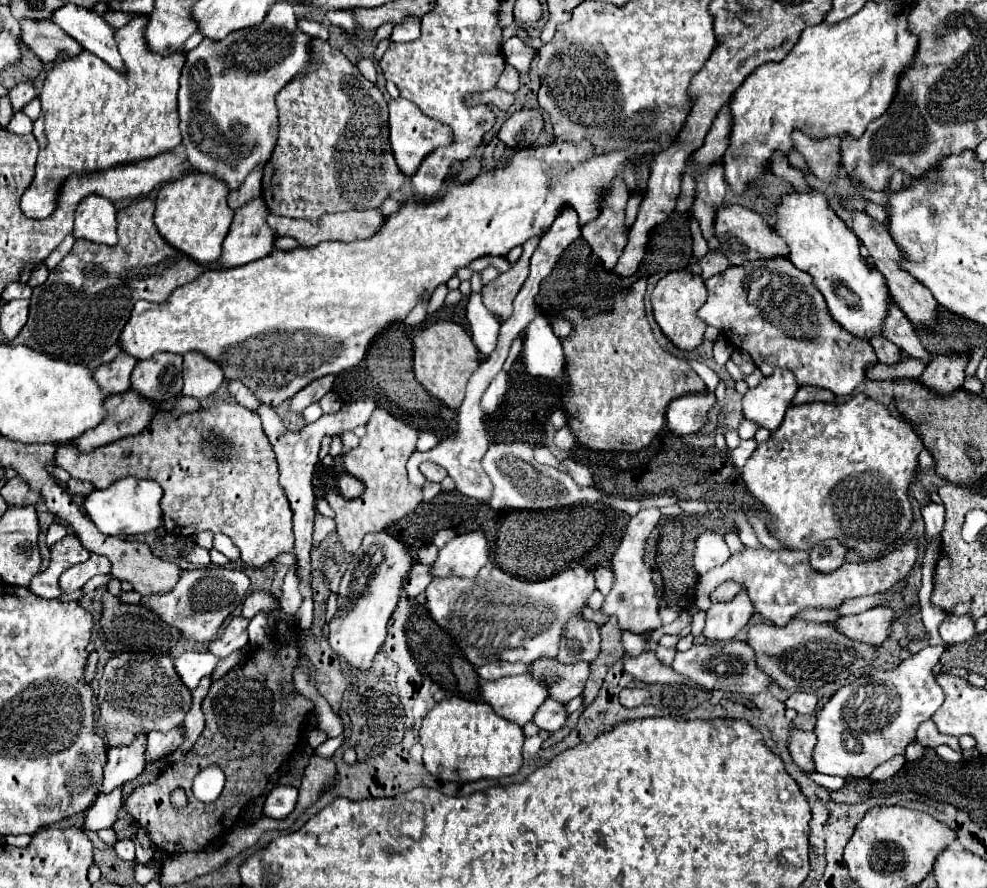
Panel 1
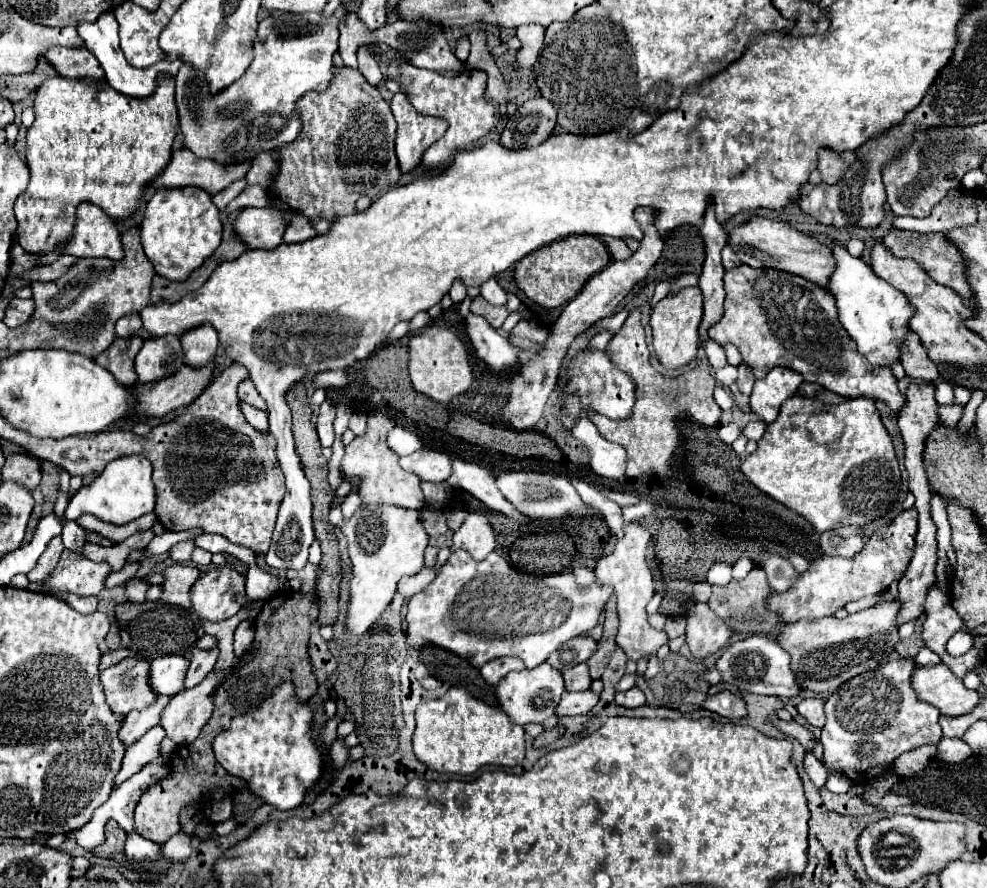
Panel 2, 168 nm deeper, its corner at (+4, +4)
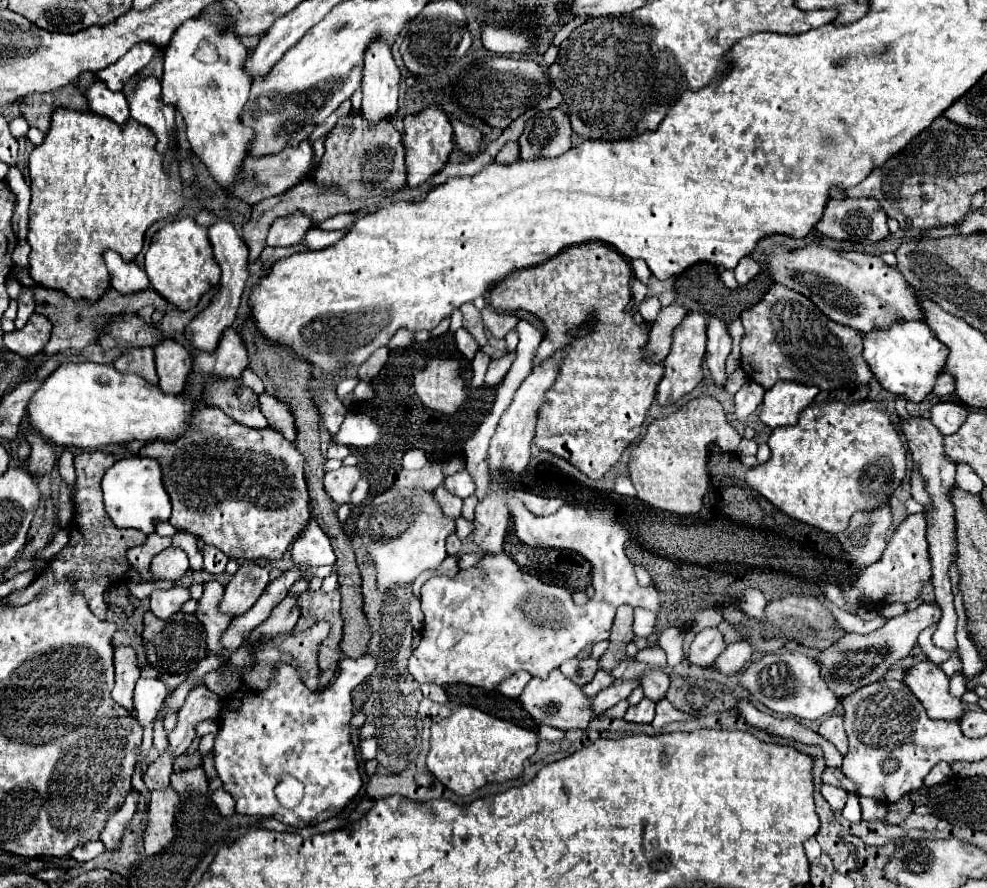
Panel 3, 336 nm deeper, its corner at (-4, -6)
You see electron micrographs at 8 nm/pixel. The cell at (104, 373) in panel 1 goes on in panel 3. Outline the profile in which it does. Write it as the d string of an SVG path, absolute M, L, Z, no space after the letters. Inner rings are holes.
M143 347L143 349L129 349L125 351L117 363L113 363L117 371L121 373L135 373L141 375L143 379L147 379L149 383L157 383L157 373L155 373L155 357L153 357L153 349L151 347Z

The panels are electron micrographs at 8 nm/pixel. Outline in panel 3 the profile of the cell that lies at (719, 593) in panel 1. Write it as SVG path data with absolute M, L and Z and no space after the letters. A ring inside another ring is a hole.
M789 595L789 597L777 599L777 601L771 601L765 611L767 611L765 627L757 619L751 619L751 623L747 627L747 639L741 639L729 627L727 621L721 621L717 625L717 629L723 633L725 643L747 641L747 643L751 643L755 647L755 651L761 651L761 653L781 651L787 641L795 641L795 643L811 647L811 649L827 649L827 645L833 645L835 641L839 641L847 633L845 629L841 629L837 625L833 613L821 601L817 601L815 597L795 597L795 595Z

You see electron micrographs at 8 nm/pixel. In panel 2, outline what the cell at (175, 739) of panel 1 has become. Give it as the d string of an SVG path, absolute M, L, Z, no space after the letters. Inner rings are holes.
M229 671L209 673L197 687L185 689L171 697L161 713L159 725L177 745L193 743L213 713L213 691Z

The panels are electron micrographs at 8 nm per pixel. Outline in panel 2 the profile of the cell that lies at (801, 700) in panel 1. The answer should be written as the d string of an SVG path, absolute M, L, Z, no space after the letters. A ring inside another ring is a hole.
M803 699L797 705L797 711L805 721L813 727L823 727L825 723L825 713L823 713L823 699Z

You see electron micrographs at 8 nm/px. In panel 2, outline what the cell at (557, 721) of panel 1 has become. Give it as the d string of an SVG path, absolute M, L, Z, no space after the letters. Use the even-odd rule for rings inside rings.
M565 691L565 695L561 695L561 701L555 707L555 715L557 717L585 715L595 707L597 699L599 699L599 695L595 695L591 691L583 691L583 693L567 693Z

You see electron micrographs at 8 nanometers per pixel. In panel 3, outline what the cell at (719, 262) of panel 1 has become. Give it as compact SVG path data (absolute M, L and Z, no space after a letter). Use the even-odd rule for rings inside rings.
M745 257L745 259L741 259L739 265L735 267L735 279L737 279L739 285L745 285L745 283L749 283L759 271L761 271L759 263L753 261L751 257Z

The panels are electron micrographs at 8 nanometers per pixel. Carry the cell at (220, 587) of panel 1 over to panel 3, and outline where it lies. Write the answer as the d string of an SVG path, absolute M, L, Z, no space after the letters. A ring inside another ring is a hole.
M243 561L225 587L223 601L219 609L223 613L231 613L235 617L243 615L253 607L253 603L261 597L269 583L269 569L255 561Z

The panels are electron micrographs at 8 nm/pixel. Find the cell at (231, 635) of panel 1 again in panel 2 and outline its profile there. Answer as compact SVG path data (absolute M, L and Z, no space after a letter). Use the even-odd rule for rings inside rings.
M195 647L191 657L191 667L185 679L185 687L195 687L197 683L201 683L205 675L209 675L211 669L215 667L217 657L219 657L219 647L213 647L213 651L201 651L199 647Z

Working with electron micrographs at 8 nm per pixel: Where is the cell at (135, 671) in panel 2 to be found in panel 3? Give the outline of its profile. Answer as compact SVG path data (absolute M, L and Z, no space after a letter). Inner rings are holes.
M117 645L115 647L115 689L113 699L133 711L133 689L135 681L139 679L141 671L137 665L137 651L131 645Z

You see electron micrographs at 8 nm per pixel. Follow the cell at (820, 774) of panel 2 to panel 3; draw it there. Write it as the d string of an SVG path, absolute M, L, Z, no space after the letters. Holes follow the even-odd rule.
M823 785L821 793L823 793L823 797L827 799L827 803L831 805L833 811L843 811L843 807L847 803L847 791L831 787L831 785Z

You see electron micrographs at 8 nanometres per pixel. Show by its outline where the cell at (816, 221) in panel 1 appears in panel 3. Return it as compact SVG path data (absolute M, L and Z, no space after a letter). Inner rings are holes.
M903 321L889 329L877 329L863 335L863 343L863 357L881 387L905 401L921 403L933 391L937 377L945 373L947 349L923 321Z

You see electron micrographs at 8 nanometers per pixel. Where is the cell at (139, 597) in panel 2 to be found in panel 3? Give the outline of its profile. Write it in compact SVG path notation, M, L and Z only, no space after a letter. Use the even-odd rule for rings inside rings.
M173 587L169 591L153 591L151 593L151 611L159 619L169 619L173 613L181 611L183 603L191 599L187 587Z

